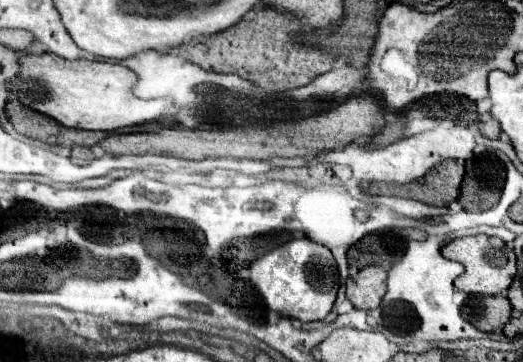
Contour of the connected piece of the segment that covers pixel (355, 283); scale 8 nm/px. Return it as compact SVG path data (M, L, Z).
M365 266L363 270L359 270L355 278L347 280L347 298L353 302L355 308L377 308L385 294L385 286L387 286L387 272L381 266Z

